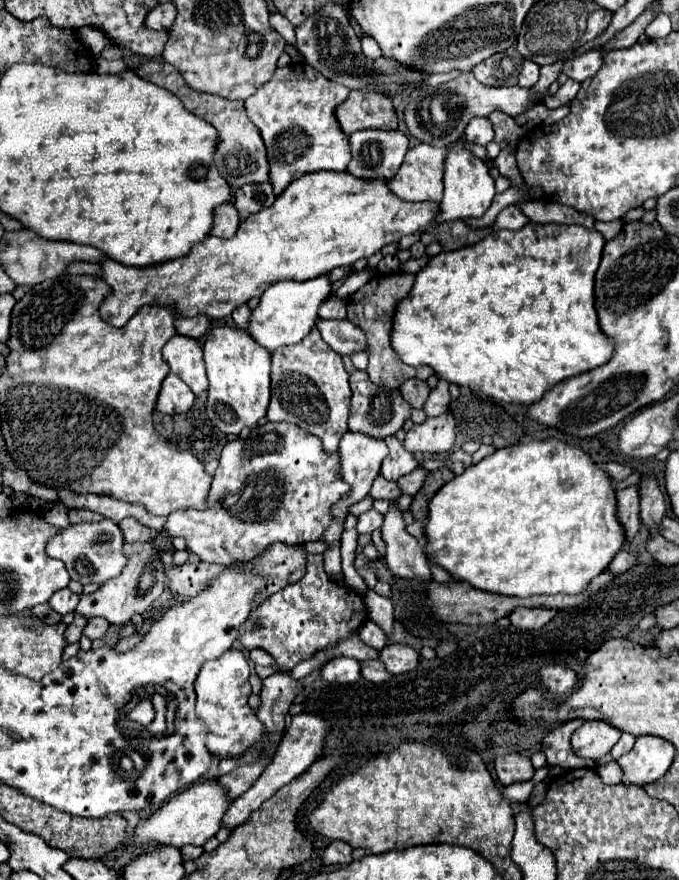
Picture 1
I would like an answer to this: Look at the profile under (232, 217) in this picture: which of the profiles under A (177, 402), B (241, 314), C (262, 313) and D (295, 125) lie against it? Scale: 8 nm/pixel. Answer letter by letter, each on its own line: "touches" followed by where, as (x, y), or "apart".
A: apart
B: apart
C: apart
D: apart

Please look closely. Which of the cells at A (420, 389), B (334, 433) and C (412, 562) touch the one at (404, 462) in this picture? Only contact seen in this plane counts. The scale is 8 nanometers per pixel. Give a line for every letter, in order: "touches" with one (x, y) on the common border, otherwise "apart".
A: apart
B: apart
C: apart

